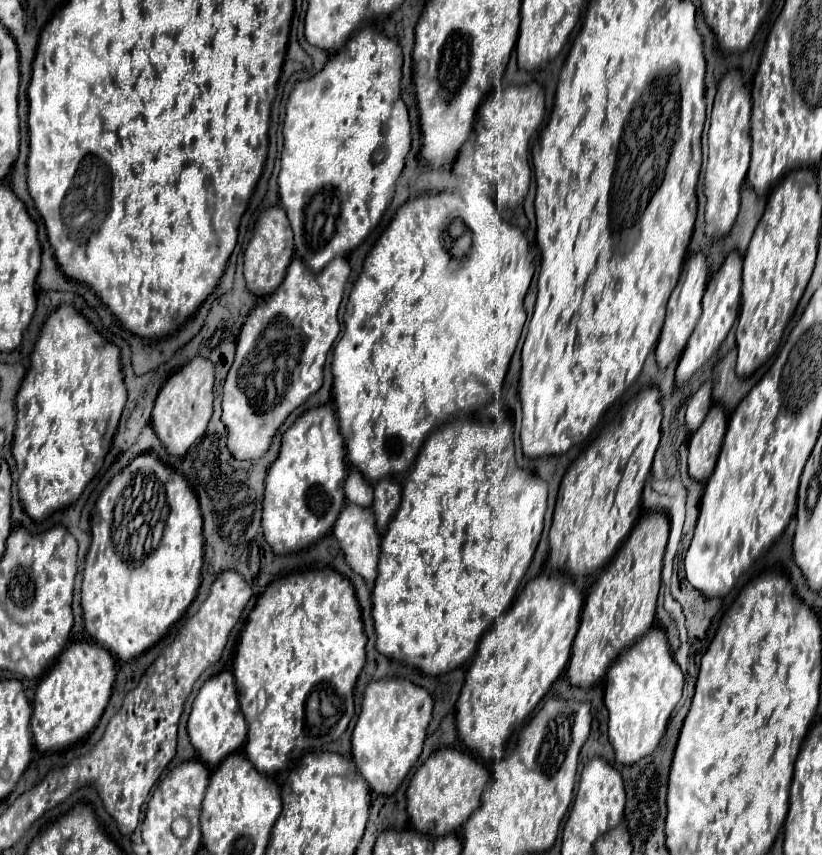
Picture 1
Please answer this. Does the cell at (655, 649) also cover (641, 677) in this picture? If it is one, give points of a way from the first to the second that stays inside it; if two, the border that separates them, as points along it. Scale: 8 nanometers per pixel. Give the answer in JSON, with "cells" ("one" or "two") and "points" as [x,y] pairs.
{"cells":"one","points":[[659,664]]}

